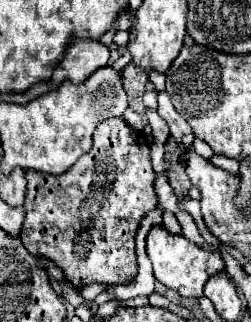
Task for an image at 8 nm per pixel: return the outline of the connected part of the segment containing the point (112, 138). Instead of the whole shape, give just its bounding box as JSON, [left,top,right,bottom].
[21,117,157,289]

